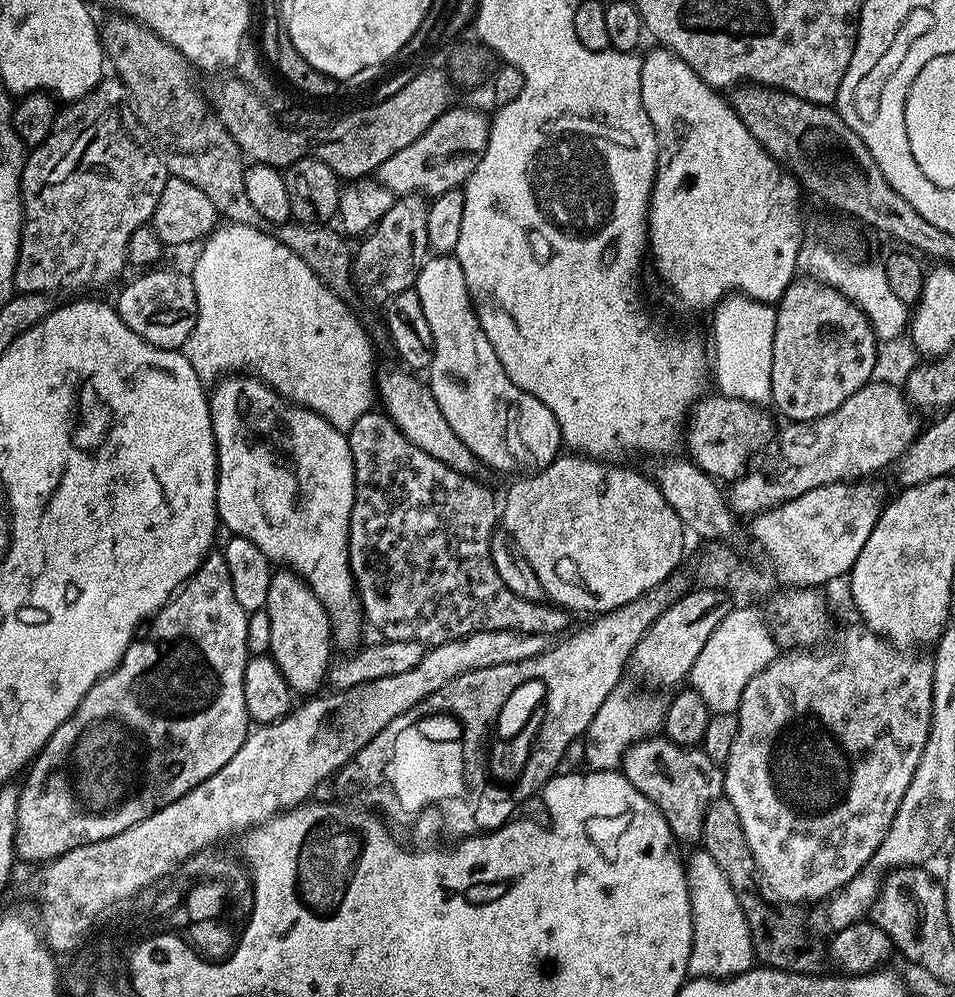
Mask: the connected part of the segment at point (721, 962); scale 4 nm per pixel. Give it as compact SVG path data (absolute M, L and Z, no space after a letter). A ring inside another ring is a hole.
M697 850L692 857L687 857L684 873L692 911L689 977L697 980L726 980L730 976L749 972L757 963L756 951L746 914L738 902L734 886L730 886L730 878L726 878L722 866L718 866L718 862L714 862L714 858L710 858L710 854L703 850Z

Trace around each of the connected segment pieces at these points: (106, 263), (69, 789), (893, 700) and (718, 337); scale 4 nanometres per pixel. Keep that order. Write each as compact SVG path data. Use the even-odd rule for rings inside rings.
M105 78L100 81L100 84L97 88L93 90L90 94L86 94L80 100L71 101L67 106L61 107L59 109L58 115L56 117L56 121L54 122L54 126L50 130L50 134L46 138L46 142L42 142L36 148L31 149L27 153L24 169L22 170L22 178L20 179L20 201L22 202L22 206L24 207L24 225L22 226L22 230L20 231L20 249L18 250L18 262L16 263L16 286L15 291L17 293L35 293L42 292L45 294L57 294L56 292L76 292L72 294L80 294L83 288L104 288L107 286L111 280L116 280L120 275L123 274L124 268L126 269L126 265L128 264L128 247L130 246L130 236L134 234L134 230L138 230L139 228L145 227L151 221L152 215L154 214L154 210L158 206L158 198L162 198L162 186L166 186L166 182L169 178L169 171L166 165L162 162L162 158L156 153L156 148L152 145L151 140L148 139L148 135L146 134L146 130L143 126L138 122L138 118L136 117L136 110L132 106L132 99L130 98L130 94L126 90L126 86L123 82L115 78Z
M213 550L213 551L211 551L211 552L209 552L209 553L208 553L208 556L207 556L207 557L206 557L206 559L204 559L204 561L203 561L203 562L202 562L202 566L201 566L201 567L200 567L200 568L199 568L199 570L197 570L197 572L196 572L196 573L195 573L195 574L194 574L194 575L192 575L192 576L191 576L191 577L190 577L190 578L189 578L189 580L187 580L187 581L186 581L186 582L185 582L185 584L184 584L184 587L183 587L183 588L181 588L181 589L180 589L180 591L179 591L179 592L177 592L177 593L176 593L176 595L175 595L175 596L173 596L173 597L172 597L172 599L171 599L171 600L169 600L169 601L168 601L168 603L167 603L167 604L165 604L165 605L164 605L164 607L163 607L163 608L161 608L161 609L160 609L160 611L159 611L159 612L157 612L157 613L156 613L156 615L155 615L155 617L154 617L154 619L153 619L153 620L152 620L152 621L151 621L151 624L152 624L152 623L153 623L153 624L152 624L152 636L153 636L153 638L154 638L154 639L156 639L156 640L140 640L140 639L141 639L141 638L136 638L136 639L133 639L133 641L132 641L132 644L131 644L131 645L130 645L130 647L128 647L128 649L127 649L127 650L126 650L126 654L125 654L125 655L124 655L124 657L122 657L122 659L121 659L121 660L120 660L120 664L119 664L119 665L118 665L118 667L117 667L117 668L116 668L116 669L114 669L114 671L113 671L113 672L108 672L108 673L106 673L106 674L105 674L105 676L103 676L103 678L102 678L102 679L100 679L100 680L99 680L99 682L98 682L98 683L96 683L96 685L95 685L95 686L94 686L94 687L92 687L92 689L90 689L90 690L89 690L89 691L88 691L88 693L87 693L87 694L86 694L86 698L82 698L82 702L81 702L81 703L80 703L80 705L79 705L79 706L78 706L78 710L77 710L77 711L76 711L76 713L74 713L74 714L73 714L73 715L72 715L72 716L71 716L71 717L70 717L70 718L66 718L66 722L62 722L62 726L58 726L58 730L54 730L54 734L50 734L50 742L46 742L46 746L42 746L42 750L41 750L41 751L40 751L40 753L39 753L39 754L38 754L38 755L36 755L36 759L35 759L35 760L33 760L33 761L32 761L32 763L31 763L31 764L29 764L29 765L28 765L28 767L27 767L27 769L26 769L26 771L25 771L25 772L24 772L24 773L23 773L23 776L22 776L22 781L23 781L23 780L24 780L24 784L23 784L23 783L21 783L21 784L20 784L20 785L19 785L19 789L20 789L20 797L19 797L19 798L18 798L18 818L17 818L17 819L16 819L16 846L15 846L15 849L14 849L14 852L15 852L15 855L16 855L16 856L17 856L17 857L19 857L19 859L20 859L20 856L21 856L21 858L22 858L22 859L24 859L24 860L29 860L29 862L30 862L30 863L32 863L32 864L36 864L36 863L37 863L37 864L36 864L36 865L39 865L39 864L40 864L40 863L41 863L41 862L47 862L47 861L50 861L50 860L55 860L55 859L56 859L56 857L57 857L57 856L61 856L61 855L62 855L62 854L66 854L66 853L67 853L67 852L69 852L69 851L70 851L70 850L74 850L74 849L75 849L75 848L77 848L77 847L78 847L78 846L82 846L82 845L83 845L83 844L89 844L89 843L90 843L90 842L98 842L98 841L99 841L99 840L101 840L101 839L102 839L102 838L114 838L114 834L122 834L122 830L130 830L130 826L134 826L134 825L135 825L135 824L137 824L137 823L138 823L138 822L142 822L142 818L150 818L150 814L154 814L154 813L155 813L155 812L157 812L157 811L158 811L158 810L162 810L162 806L170 806L170 802L178 802L178 798L182 798L182 794L190 794L190 790L194 790L194 786L198 786L198 785L199 785L199 784L201 784L201 783L202 783L202 782L206 782L206 778L210 778L210 777L211 777L211 776L213 776L213 775L214 775L214 774L218 774L218 770L222 770L222 766L226 766L226 762L230 762L230 758L234 758L234 754L238 754L238 750L239 750L239 749L240 749L240 747L241 747L241 746L242 746L242 742L243 742L243 741L244 741L244 740L245 740L245 738L246 738L246 737L247 737L247 736L248 736L248 733L249 733L249 731L250 731L250 719L249 719L249 717L248 717L248 712L247 712L247 706L246 706L246 697L245 697L245 695L244 695L244 693L243 693L243 674L244 674L244 672L245 672L245 671L246 671L246 666L247 666L247 662L248 662L248 660L249 660L249 657L250 657L250 653L249 653L249 651L248 651L248 647L247 647L247 646L246 646L246 622L247 622L247 621L248 621L248 613L247 613L247 612L244 612L244 611L243 611L243 610L242 610L242 606L238 606L238 598L234 598L234 585L232 585L232 583L231 583L231 582L230 582L230 574L229 574L229 573L228 573L228 571L227 571L227 570L226 570L226 558L225 558L225 557L224 557L224 555L223 555L223 554L221 554L221 553L220 553L220 552L219 552L219 551L216 551L216 550ZM111 716L117 716L117 718L118 718L118 719L120 719L120 720L125 720L125 722L126 722L126 723L128 723L128 724L129 724L129 726L130 726L130 727L132 727L132 728L133 728L133 730L134 730L134 731L136 731L136 732L137 732L137 734L138 734L138 735L140 735L140 736L144 736L144 744L145 744L145 746L146 746L146 747L148 747L148 753L146 753L146 754L145 754L145 756L144 756L144 796L132 796L132 797L130 797L130 796L131 796L131 795L129 795L129 796L128 796L128 797L127 797L127 798L124 798L124 799L121 799L121 800L120 800L120 801L119 801L119 803L117 803L117 804L116 804L116 805L115 805L115 806L108 806L108 807L105 807L105 808L104 808L104 809L103 809L103 811L104 811L104 813L102 813L102 814L101 814L101 816L99 816L99 814L98 814L98 813L96 813L96 812L87 812L87 810L86 810L86 809L84 809L84 808L87 808L87 807L85 807L85 805L84 805L84 804L83 804L83 803L81 803L81 801L80 801L80 800L79 800L79 799L78 799L78 796L77 796L77 793L76 793L76 792L75 792L75 791L74 791L74 784L73 784L73 781L72 781L72 780L71 780L71 779L70 779L70 781L68 781L68 776L67 776L67 774L66 774L66 773L64 773L64 767L66 767L66 766L67 766L67 764L68 764L68 762L69 762L69 764L70 764L70 757L71 757L71 756L72 756L72 755L73 755L73 752L74 752L74 749L75 749L75 747L76 747L76 745L77 745L77 744L78 744L78 743L79 743L79 741L80 741L80 738L81 738L81 736L83 736L83 735L85 735L85 733L87 733L87 732L88 732L88 731L89 731L89 729L91 729L91 728L92 728L92 727L93 727L93 726L96 726L96 725L99 725L99 724L96 724L96 723L98 723L98 722L99 722L99 720L108 720L108 719L110 719L110 718L111 718Z
M859 626L859 627L860 627L860 628L848 628L848 629L846 629L846 630L845 630L845 632L844 632L844 633L842 633L842 634L841 634L841 636L840 636L840 641L838 641L838 642L837 642L837 644L832 644L832 645L830 645L830 646L829 646L829 648L824 648L824 647L825 647L825 646L816 646L816 647L813 647L813 648L812 648L812 649L811 649L811 650L788 650L788 651L785 651L785 652L784 652L784 653L783 653L783 654L780 654L780 655L777 655L777 657L776 657L776 659L775 659L775 660L772 660L772 661L771 661L771 662L769 662L769 663L768 663L768 664L767 664L767 665L766 665L766 667L765 667L765 668L764 668L764 669L762 669L762 671L760 671L760 673L758 673L758 674L757 674L757 675L756 675L756 676L755 676L755 677L754 677L754 678L750 678L750 682L749 682L749 683L748 683L748 685L747 685L747 686L746 686L746 690L742 690L742 698L741 698L741 699L740 699L740 707L739 707L739 708L737 708L737 709L736 709L736 711L735 711L735 713L736 713L736 717L737 717L737 718L738 718L738 734L737 734L737 735L736 735L736 737L735 737L735 738L734 738L734 746L730 746L730 758L729 758L729 759L728 759L728 761L726 761L726 763L724 763L724 765L722 765L722 767L723 767L723 769L724 769L724 796L725 796L725 797L726 797L726 798L727 798L727 799L728 799L728 801L730 801L730 802L731 802L731 803L732 803L732 805L733 805L733 806L734 806L734 810L735 810L735 811L736 811L736 813L737 813L737 814L738 814L738 822L739 822L739 823L740 823L740 825L741 825L741 826L742 826L742 834L746 834L746 842L747 842L747 843L748 843L748 845L749 845L749 846L750 846L750 850L751 850L751 851L752 851L752 857L753 857L753 858L755 858L755 860L756 860L756 866L757 866L757 869L758 869L758 872L759 872L759 875L760 875L760 876L761 876L761 877L762 877L762 880L763 880L763 875L764 875L764 880L765 880L765 882L766 882L766 883L768 883L768 888L769 888L769 890L770 890L770 891L772 891L772 892L773 892L773 894L774 894L774 895L776 895L776 896L777 896L777 897L776 897L776 896L773 896L773 897L775 897L775 899L776 899L776 900L777 900L777 901L780 901L780 902L783 902L783 903L784 903L784 904L785 904L785 905L788 905L788 906L801 906L801 905L800 905L800 904L804 904L804 903L806 903L806 902L807 902L807 900L820 900L820 901L816 901L816 902L824 902L824 901L827 901L827 899L828 899L828 897L829 897L829 896L831 896L831 895L832 895L832 893L834 893L834 892L836 892L836 891L838 891L838 890L839 890L839 888L841 888L841 887L842 887L842 886L846 886L846 882L850 882L850 878L854 878L854 874L858 874L858 873L859 873L859 872L861 872L861 870L862 870L862 869L863 869L863 868L864 868L864 867L865 867L865 866L866 866L866 862L867 862L867 861L868 861L868 859L870 859L870 858L871 858L871 857L872 857L872 856L873 856L873 855L874 855L874 854L875 854L875 852L876 852L876 851L877 851L877 850L878 850L878 846L879 846L879 845L880 845L880 843L881 843L881 842L882 842L882 838L886 838L886 834L887 834L887 833L888 833L888 831L889 831L889 830L890 830L890 826L891 826L891 825L892 825L892 823L893 823L893 822L894 822L894 818L895 818L895 817L896 817L896 811L897 811L897 810L898 810L898 806L899 806L899 805L900 805L900 803L901 803L901 802L902 802L902 798L903 798L903 797L904 797L904 795L905 795L905 794L906 794L906 790L907 790L907 789L908 789L908 787L909 787L909 786L910 786L910 778L914 778L914 770L915 770L915 769L916 769L916 767L917 767L917 766L918 766L918 762L919 762L919 761L920 761L920 759L921 759L921 758L922 758L922 750L923 750L923 749L924 749L924 747L925 747L925 746L926 746L926 740L927 740L927 738L928 738L928 735L929 735L929 734L930 734L930 718L931 718L931 717L932 717L932 661L933 661L933 657L932 657L932 656L931 656L931 655L928 655L928 656L915 656L915 654L914 654L914 653L912 653L912 652L915 652L915 651L912 651L912 650L905 650L905 649L904 649L904 648L903 648L903 647L900 647L900 646L897 646L897 645L895 645L895 644L893 644L893 643L892 643L892 641L891 641L891 640L885 640L885 639L884 639L884 637L882 637L882 636L880 636L880 635L879 635L879 634L877 634L877 633L876 633L876 632L872 632L872 631L870 631L870 629L868 629L868 627L866 627L866 626Z
M725 295L716 305L712 316L712 348L710 344L710 376L715 391L722 396L742 398L751 404L767 405L772 398L772 367L774 366L774 326L776 309L749 296Z

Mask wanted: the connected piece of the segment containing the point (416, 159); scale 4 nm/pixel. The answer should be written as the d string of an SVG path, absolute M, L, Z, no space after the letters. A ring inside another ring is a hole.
M452 106L441 114L428 130L405 149L382 162L374 173L375 179L396 196L423 194L435 198L452 188L459 189L476 169L476 160L488 145L489 113L476 108Z

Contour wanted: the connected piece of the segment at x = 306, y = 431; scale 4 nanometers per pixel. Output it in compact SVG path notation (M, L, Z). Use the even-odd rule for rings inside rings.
M229 374L217 380L208 397L208 405L210 406L210 422L214 430L216 453L218 454L216 515L219 523L223 527L225 524L231 535L250 538L250 542L254 542L254 546L258 546L258 550L262 550L262 554L266 554L269 562L298 573L308 584L313 586L321 586L320 584L351 585L353 578L352 562L348 558L348 530L352 527L350 514L354 506L356 483L354 482L354 462L350 458L347 435L339 432L334 426L330 426L330 422L326 422L326 418L322 418L305 408L300 408L297 404L291 404L289 400L284 400L269 384L262 383L254 376Z

